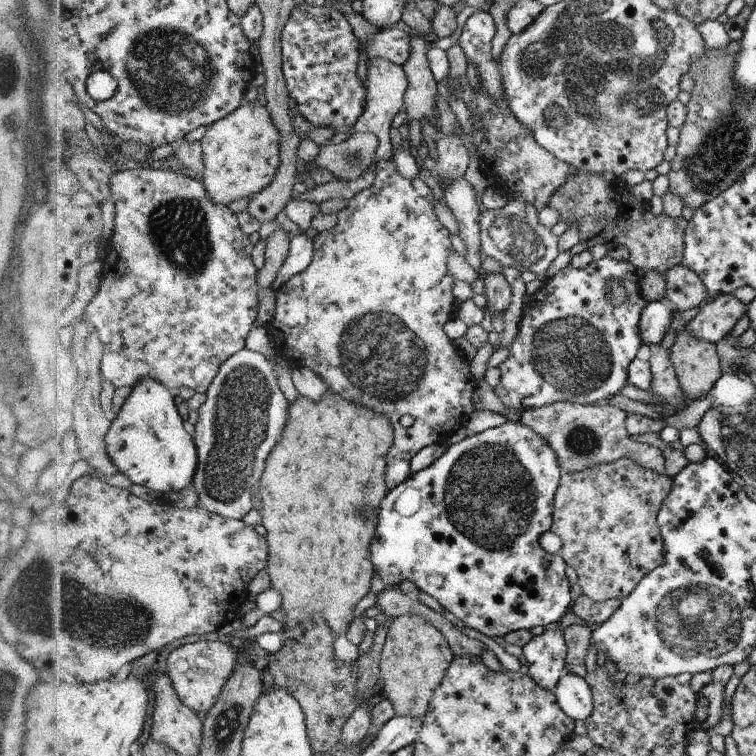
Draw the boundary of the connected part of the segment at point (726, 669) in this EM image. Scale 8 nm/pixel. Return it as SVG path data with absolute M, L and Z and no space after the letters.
M724 665L712 672L711 683L699 690L701 697L695 708L695 717L702 729L708 732L719 724L725 708L724 686L734 674L733 667Z

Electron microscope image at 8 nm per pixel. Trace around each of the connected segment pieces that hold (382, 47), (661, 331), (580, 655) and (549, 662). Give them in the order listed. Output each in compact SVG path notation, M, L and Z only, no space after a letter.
M400 26L400 28L388 27L380 29L374 38L368 42L366 52L368 61L378 57L388 59L390 62L404 66L411 54L411 33Z
M667 300L652 301L642 314L639 333L644 344L660 345L672 322L674 307Z
M581 621L564 629L568 643L568 671L579 674L581 677L585 677L587 674L584 658L586 658L588 648L590 648L592 631L592 628Z
M545 630L532 637L522 649L522 661L528 663L527 674L546 690L554 690L565 673L562 632Z

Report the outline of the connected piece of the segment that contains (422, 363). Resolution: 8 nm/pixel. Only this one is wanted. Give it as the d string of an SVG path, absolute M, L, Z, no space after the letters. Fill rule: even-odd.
M393 159L376 161L376 163L376 175L370 188L365 188L356 193L345 208L338 211L336 215L338 222L334 227L317 233L313 238L311 263L277 292L276 318L272 324L267 324L266 328L267 333L273 338L273 348L279 358L287 362L290 360L294 362L295 366L308 367L324 380L328 390L338 392L342 398L346 398L350 402L356 402L356 404L362 404L362 406L368 406L372 410L378 410L380 414L386 412L386 416L390 418L391 425L396 426L396 446L391 446L392 462L387 462L388 486L392 486L392 489L395 489L396 486L402 484L411 476L410 461L412 457L428 444L437 443L440 434L446 434L450 428L454 428L462 420L464 414L473 411L472 397L478 381L473 374L470 374L468 360L464 356L460 356L458 348L452 344L452 340L444 332L444 324L455 317L458 311L458 304L453 295L453 286L456 280L449 273L447 267L450 252L452 252L450 232L438 222L438 218L434 214L432 190L419 177L408 179L401 175ZM404 414L410 414L414 418L412 426L404 427L400 425L400 418Z

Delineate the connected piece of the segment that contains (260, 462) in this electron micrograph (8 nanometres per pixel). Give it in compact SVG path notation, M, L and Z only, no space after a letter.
M245 348L223 366L207 393L207 401L199 409L195 432L200 464L193 484L206 509L233 519L246 518L254 510L254 494L259 490L270 455L284 438L291 406L292 402L281 387L279 372L272 358Z

